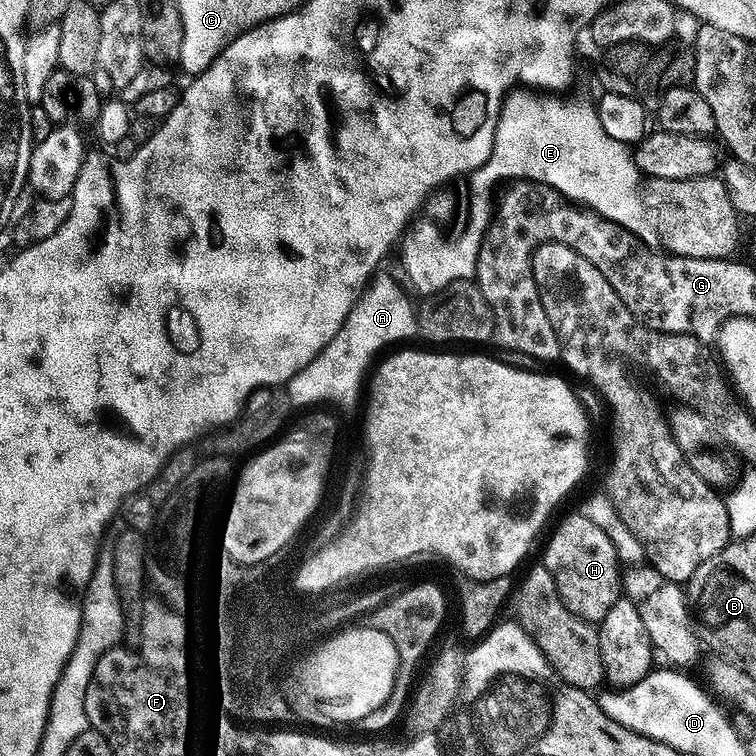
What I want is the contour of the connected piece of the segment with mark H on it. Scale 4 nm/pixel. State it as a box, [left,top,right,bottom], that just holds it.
[542,512,622,624]

